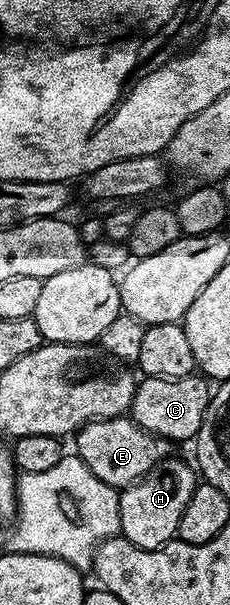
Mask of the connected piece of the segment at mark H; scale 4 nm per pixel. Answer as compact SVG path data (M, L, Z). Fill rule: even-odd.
M166 459L156 465L146 477L120 490L119 519L120 536L126 537L135 547L158 549L177 536L179 519L187 507L187 499L199 484L199 473L192 464L185 461Z

